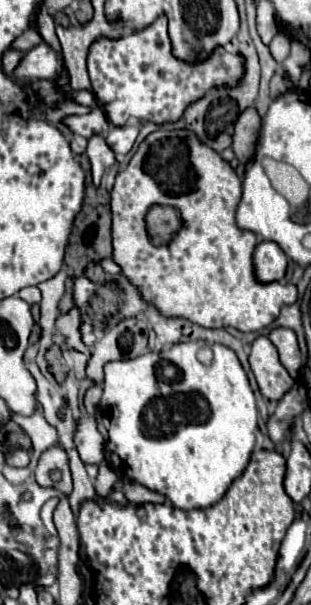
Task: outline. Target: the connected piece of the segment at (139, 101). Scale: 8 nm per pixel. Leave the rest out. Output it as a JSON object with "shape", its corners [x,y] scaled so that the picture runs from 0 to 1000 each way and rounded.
{"shape":[[[531,26],[376,69],[318,63],[286,83],[280,112],[305,165],[370,208],[395,208],[415,195],[505,205],[576,198],[608,169],[627,169],[685,142],[756,142],[788,119],[781,96],[717,79],[698,79],[653,106],[601,106],[556,96]]]}

